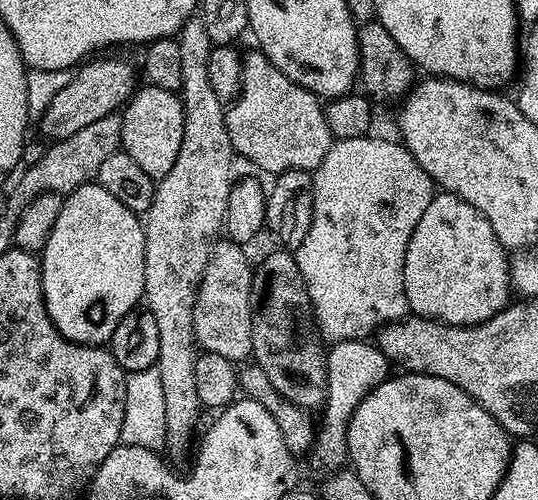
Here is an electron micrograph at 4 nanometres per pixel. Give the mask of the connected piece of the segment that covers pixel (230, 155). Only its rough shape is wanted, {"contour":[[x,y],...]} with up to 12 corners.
{"contour":[[203,20],[181,47],[185,131],[143,221],[166,448],[201,414],[195,296],[224,232],[225,103]]}

